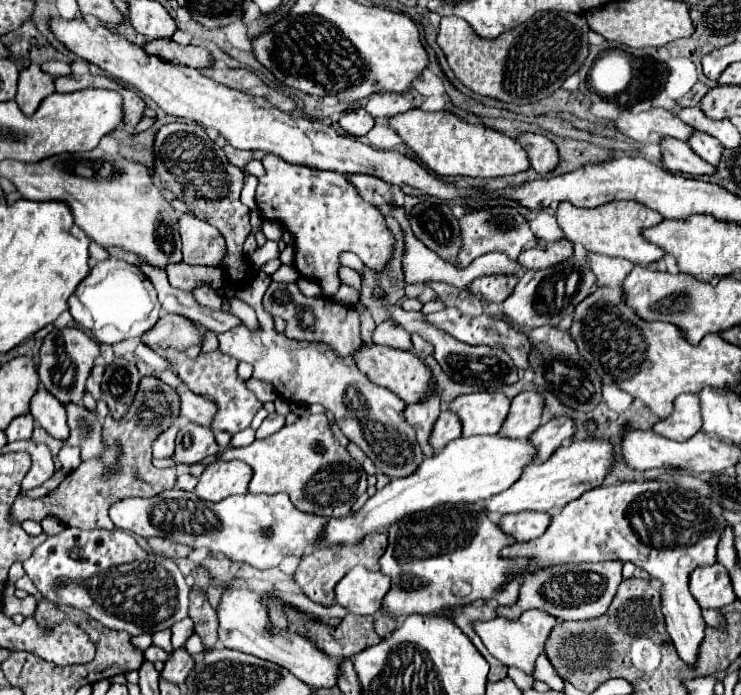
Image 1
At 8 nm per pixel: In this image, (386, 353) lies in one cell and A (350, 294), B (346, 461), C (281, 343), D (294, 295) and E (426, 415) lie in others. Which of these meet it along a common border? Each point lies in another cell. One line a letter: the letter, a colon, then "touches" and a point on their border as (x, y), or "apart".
A: apart
B: apart
C: touches (375, 382)
D: touches (358, 348)
E: touches (421, 399)

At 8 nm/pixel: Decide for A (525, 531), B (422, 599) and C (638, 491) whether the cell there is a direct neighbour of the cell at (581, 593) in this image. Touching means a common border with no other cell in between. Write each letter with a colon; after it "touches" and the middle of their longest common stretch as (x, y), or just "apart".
A: apart
B: touches (517, 599)
C: touches (574, 563)

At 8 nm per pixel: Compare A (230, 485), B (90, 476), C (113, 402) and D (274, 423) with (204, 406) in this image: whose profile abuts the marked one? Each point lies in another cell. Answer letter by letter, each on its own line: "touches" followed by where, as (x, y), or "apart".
A: apart
B: touches (179, 404)
C: apart
D: apart

